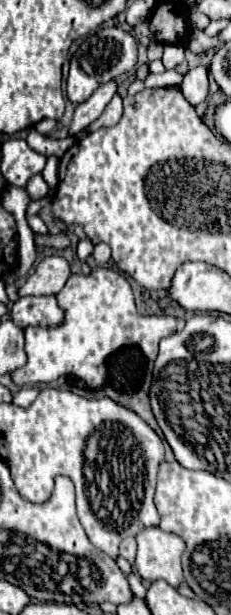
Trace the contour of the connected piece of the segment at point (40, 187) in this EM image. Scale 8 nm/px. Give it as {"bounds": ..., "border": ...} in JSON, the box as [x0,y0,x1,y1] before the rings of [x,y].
{"bounds":[25,175,51,201],"border":[[[33,175],[27,185],[25,185],[25,191],[27,195],[31,197],[31,201],[39,201],[39,199],[45,199],[51,195],[51,187],[45,183],[43,175]]]}

